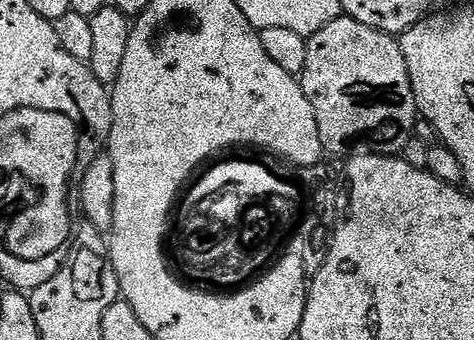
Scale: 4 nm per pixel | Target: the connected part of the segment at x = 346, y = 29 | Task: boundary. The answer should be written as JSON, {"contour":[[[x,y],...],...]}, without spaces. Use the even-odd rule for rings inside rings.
{"contour":[[[341,16],[329,24],[325,24],[325,28],[321,28],[321,32],[310,35],[310,37],[307,38],[305,68],[301,75],[301,85],[305,96],[309,100],[309,104],[313,104],[313,116],[317,116],[317,128],[321,136],[321,144],[328,155],[347,154],[346,156],[354,156],[357,154],[389,154],[399,156],[402,155],[404,148],[407,146],[407,142],[416,133],[415,118],[417,119],[417,111],[415,109],[413,88],[409,80],[409,68],[405,64],[405,56],[401,52],[398,41],[396,41],[392,35],[381,32],[377,28],[369,28],[369,24],[361,24],[357,20]]]}

